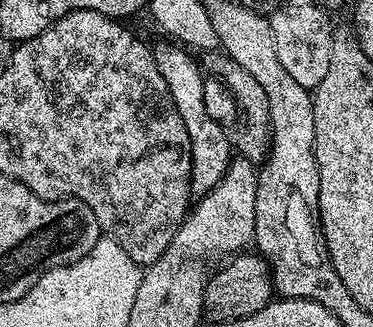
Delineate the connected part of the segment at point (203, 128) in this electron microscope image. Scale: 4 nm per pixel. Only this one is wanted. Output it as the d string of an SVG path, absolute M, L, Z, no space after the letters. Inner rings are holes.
M164 41L158 47L152 48L155 61L159 65L159 73L163 73L163 81L167 81L167 89L171 89L171 97L175 101L175 109L179 109L179 117L183 117L183 125L187 125L187 137L191 141L191 181L189 190L194 196L209 194L215 185L227 173L231 162L231 139L227 136L226 128L212 120L203 109L203 85L206 76L202 68L192 59L186 48L173 41ZM198 67L198 68L197 68ZM230 151L230 155L229 155Z

